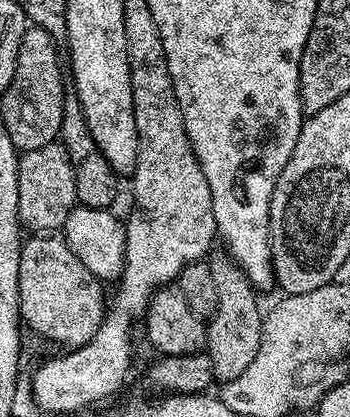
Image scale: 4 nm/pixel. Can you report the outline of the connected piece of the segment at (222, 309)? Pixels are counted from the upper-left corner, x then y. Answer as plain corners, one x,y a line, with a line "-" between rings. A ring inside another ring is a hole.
215,252
210,255
209,263
217,286
217,306
207,322
206,353
213,364
213,372
220,383
237,380
245,368
257,356
257,348
261,344
261,328
263,314
259,310
259,302
255,299
256,287
251,285
241,272
238,264
226,252

